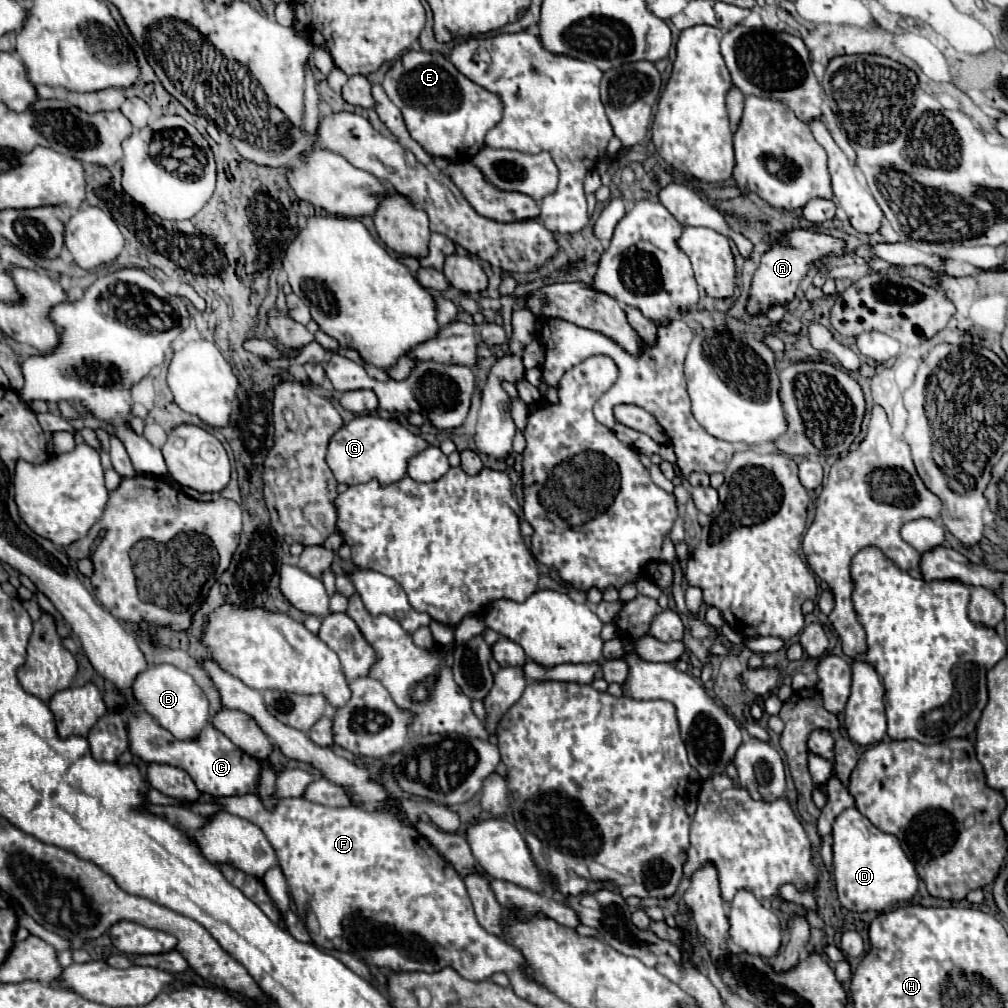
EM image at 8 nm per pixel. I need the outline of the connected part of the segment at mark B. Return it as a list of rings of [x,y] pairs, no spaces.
[[[157,664],[155,668],[147,668],[145,672],[141,672],[135,680],[133,690],[135,690],[137,702],[177,740],[197,740],[201,730],[207,724],[211,724],[207,696],[187,672],[171,664]]]

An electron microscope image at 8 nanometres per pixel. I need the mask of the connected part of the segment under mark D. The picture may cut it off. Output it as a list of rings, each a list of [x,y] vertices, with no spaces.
[[[847,808],[833,824],[833,866],[839,900],[853,912],[883,912],[891,906],[909,902],[919,888],[915,866],[901,850],[899,840],[875,828],[857,808]]]

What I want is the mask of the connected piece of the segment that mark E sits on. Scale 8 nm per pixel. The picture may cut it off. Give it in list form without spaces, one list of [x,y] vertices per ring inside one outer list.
[[[403,54],[385,74],[383,90],[403,112],[411,138],[417,140],[427,154],[441,156],[449,162],[471,160],[485,146],[485,134],[503,118],[501,96],[463,76],[441,54]]]

